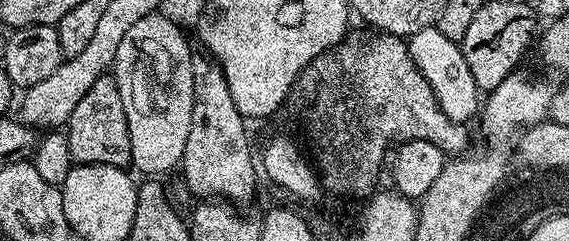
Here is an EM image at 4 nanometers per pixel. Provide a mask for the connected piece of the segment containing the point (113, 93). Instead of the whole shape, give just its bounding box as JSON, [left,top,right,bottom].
[65,76,132,169]

